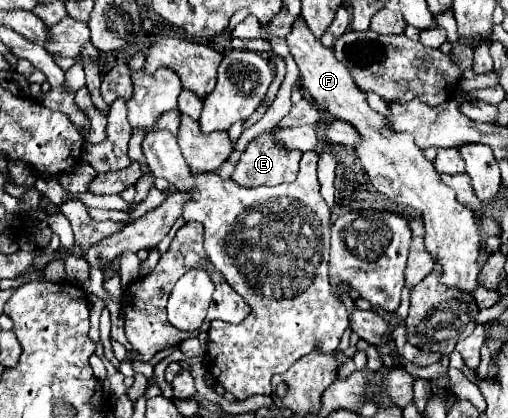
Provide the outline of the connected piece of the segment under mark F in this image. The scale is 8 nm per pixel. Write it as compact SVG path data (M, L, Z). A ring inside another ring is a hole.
M296 17L286 39L290 53L298 63L302 85L308 89L312 99L332 117L352 123L364 137L364 143L356 149L356 153L376 191L422 213L426 227L426 249L438 257L438 263L442 265L442 283L448 287L462 287L462 291L472 293L478 285L480 273L480 267L476 265L480 225L474 211L456 201L456 193L442 183L438 171L430 161L426 161L410 133L392 131L388 123L384 123L384 117L368 107L366 95L354 83L348 67L334 57L330 47L322 45L302 17ZM394 151L398 151L398 155Z

